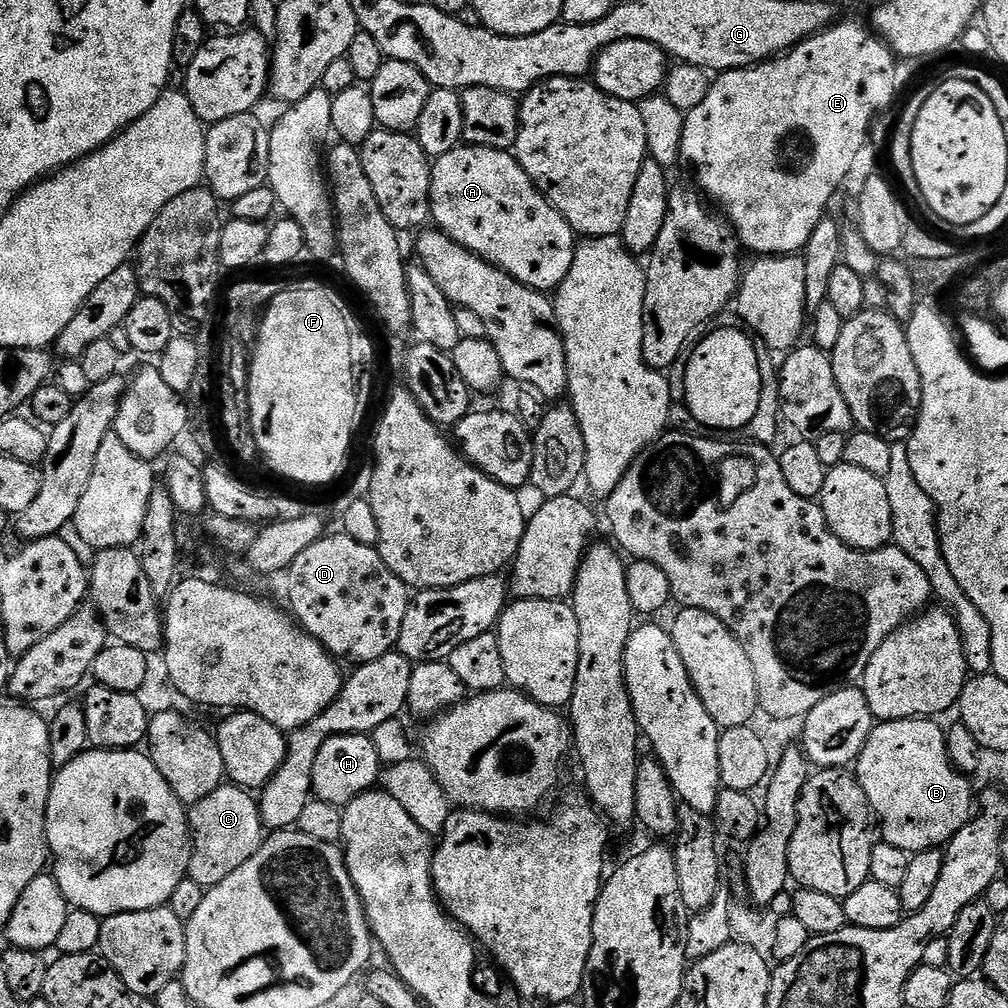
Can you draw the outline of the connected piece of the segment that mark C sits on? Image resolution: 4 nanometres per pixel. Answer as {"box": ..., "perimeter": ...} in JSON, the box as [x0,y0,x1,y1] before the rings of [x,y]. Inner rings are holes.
{"box":[187,782,266,890],"perimeter":[[[224,782],[206,798],[187,809],[188,826],[192,834],[192,857],[187,877],[198,882],[205,890],[218,886],[230,878],[242,862],[250,862],[264,844],[266,829],[260,816],[257,797],[249,789]]]}

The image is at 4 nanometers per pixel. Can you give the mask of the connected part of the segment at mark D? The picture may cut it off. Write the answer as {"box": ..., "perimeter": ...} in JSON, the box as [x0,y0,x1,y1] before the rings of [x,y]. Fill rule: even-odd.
{"box":[286,534,410,666],"perimeter":[[[325,534],[318,542],[314,542],[314,546],[302,550],[302,554],[294,558],[286,573],[286,579],[289,604],[287,607],[291,615],[296,623],[332,653],[333,657],[341,661],[353,660],[351,663],[359,666],[374,662],[374,658],[382,658],[382,654],[395,649],[398,634],[402,630],[402,618],[406,618],[410,603],[410,589],[402,582],[402,578],[398,578],[398,574],[394,574],[394,570],[390,570],[390,566],[386,566],[386,562],[382,562],[375,547],[356,542],[345,534]]]}

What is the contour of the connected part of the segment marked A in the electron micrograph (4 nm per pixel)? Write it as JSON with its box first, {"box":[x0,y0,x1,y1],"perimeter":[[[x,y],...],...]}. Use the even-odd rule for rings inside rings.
{"box":[432,146,578,294],"perimeter":[[[461,146],[450,154],[435,157],[432,165],[432,220],[435,227],[451,240],[495,264],[527,288],[548,294],[559,288],[566,274],[570,274],[578,243],[577,233],[572,231],[559,210],[536,189],[536,183],[528,177],[511,151]]]}

